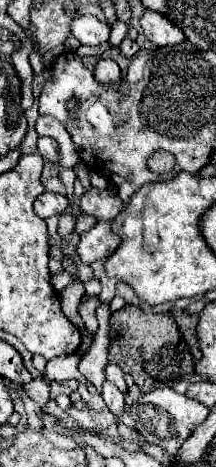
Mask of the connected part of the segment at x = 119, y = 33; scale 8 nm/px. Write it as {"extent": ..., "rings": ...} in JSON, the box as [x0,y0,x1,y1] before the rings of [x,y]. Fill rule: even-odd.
{"extent":[108,21,128,47],"rings":[[[116,21],[116,23],[112,25],[112,33],[110,33],[110,41],[108,41],[110,47],[120,47],[120,43],[122,43],[124,37],[126,37],[126,31],[128,31],[128,25]]]}

